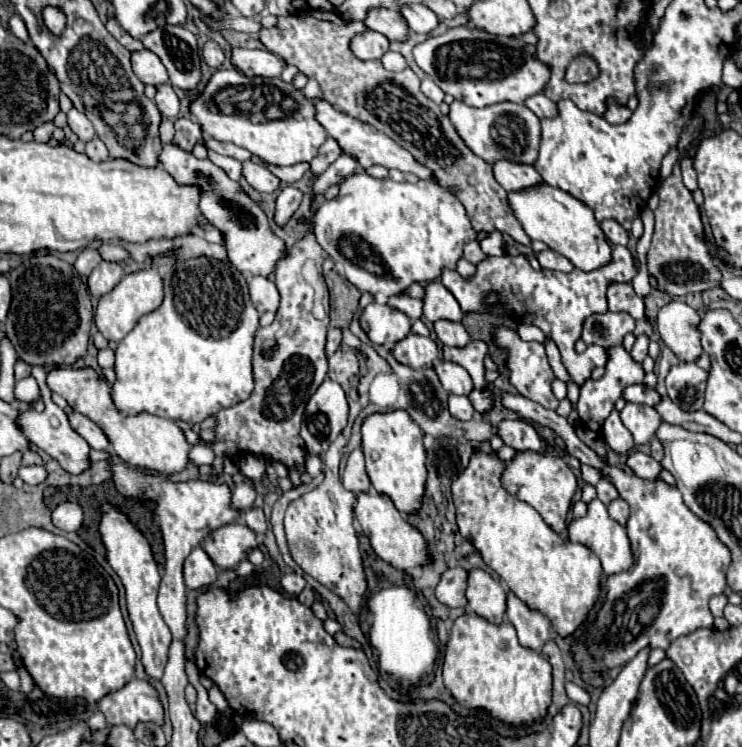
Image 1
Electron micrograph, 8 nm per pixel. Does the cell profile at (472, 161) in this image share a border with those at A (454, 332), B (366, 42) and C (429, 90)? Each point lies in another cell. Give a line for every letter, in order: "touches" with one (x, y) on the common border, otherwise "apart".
A: apart
B: touches (354, 54)
C: touches (427, 96)

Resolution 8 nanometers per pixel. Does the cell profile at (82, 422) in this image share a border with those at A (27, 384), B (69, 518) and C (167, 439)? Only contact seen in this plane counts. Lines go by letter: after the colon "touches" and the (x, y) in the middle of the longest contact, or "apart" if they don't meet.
A: apart
B: apart
C: touches (97, 424)

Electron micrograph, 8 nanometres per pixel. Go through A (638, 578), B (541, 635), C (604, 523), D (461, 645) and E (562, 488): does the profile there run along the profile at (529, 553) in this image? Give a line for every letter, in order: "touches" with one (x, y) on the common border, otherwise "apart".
A: touches (577, 629)
B: touches (531, 607)
C: touches (591, 552)
D: apart
E: touches (523, 501)

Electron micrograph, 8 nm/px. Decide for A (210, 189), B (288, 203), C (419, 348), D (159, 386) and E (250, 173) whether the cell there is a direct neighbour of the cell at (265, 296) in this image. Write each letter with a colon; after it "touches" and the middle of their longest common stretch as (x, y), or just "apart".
A: touches (259, 274)
B: apart
C: apart
D: touches (249, 296)
E: apart

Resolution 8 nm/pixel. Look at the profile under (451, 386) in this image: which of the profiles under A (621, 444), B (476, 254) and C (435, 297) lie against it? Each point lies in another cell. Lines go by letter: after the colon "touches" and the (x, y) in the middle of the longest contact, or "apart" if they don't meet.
A: apart
B: apart
C: apart

